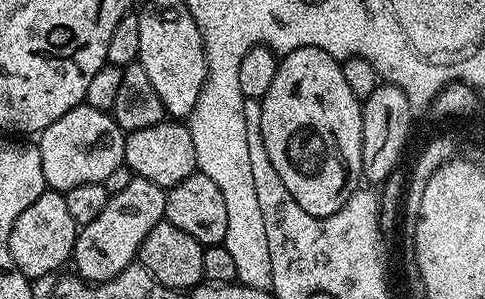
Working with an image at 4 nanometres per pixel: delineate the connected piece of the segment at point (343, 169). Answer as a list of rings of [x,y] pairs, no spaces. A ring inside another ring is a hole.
[[[310,47],[285,52],[278,60],[268,93],[264,93],[260,101],[260,129],[268,161],[272,169],[280,173],[284,189],[292,193],[304,213],[323,219],[335,215],[346,204],[363,173],[354,171],[354,159],[346,159],[346,123],[326,123],[326,115],[330,115],[326,103],[330,103],[330,99],[326,99],[326,91],[318,91],[318,87],[322,87],[322,83],[314,79]]]

